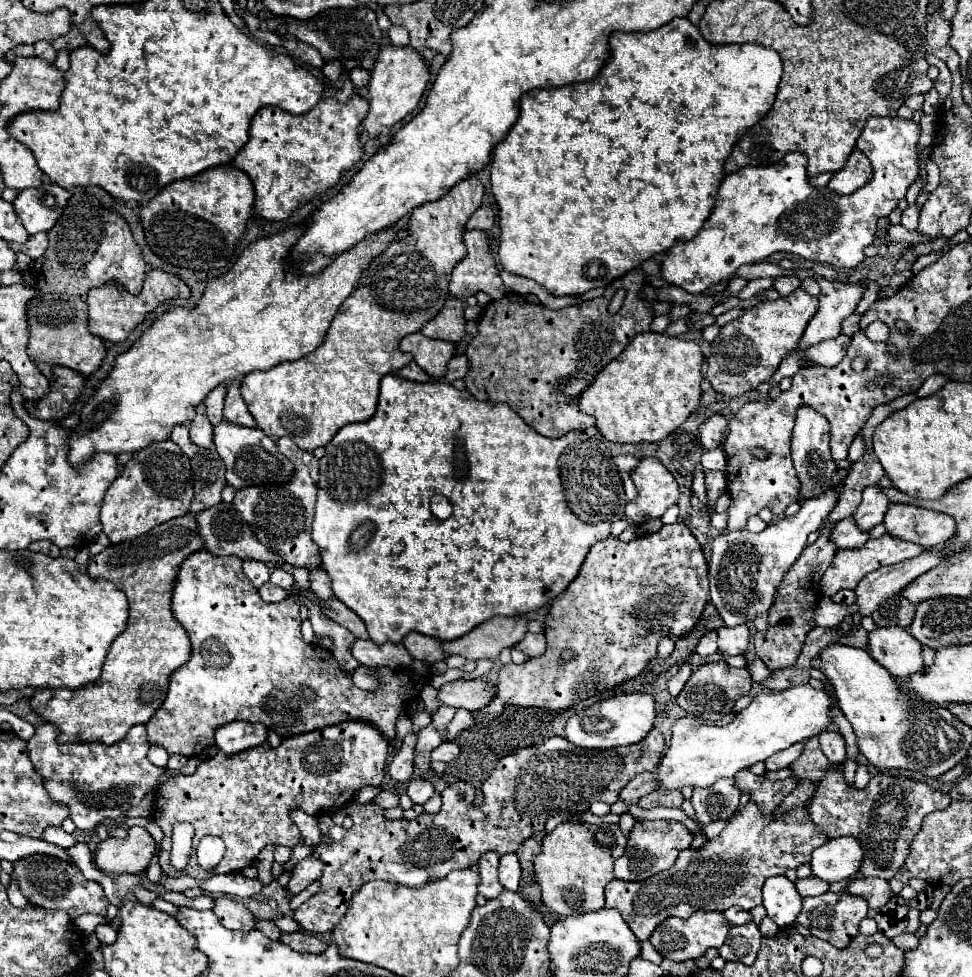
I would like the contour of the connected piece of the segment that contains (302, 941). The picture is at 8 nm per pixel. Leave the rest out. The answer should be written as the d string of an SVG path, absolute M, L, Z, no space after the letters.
M298 931L298 933L282 933L282 943L286 943L288 947L292 947L298 953L324 953L328 943L320 941L318 937Z

